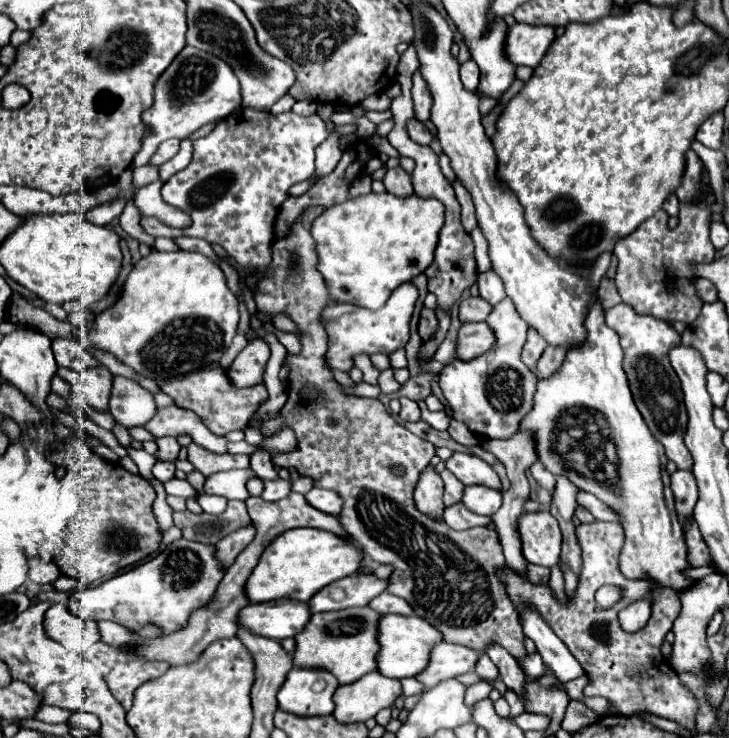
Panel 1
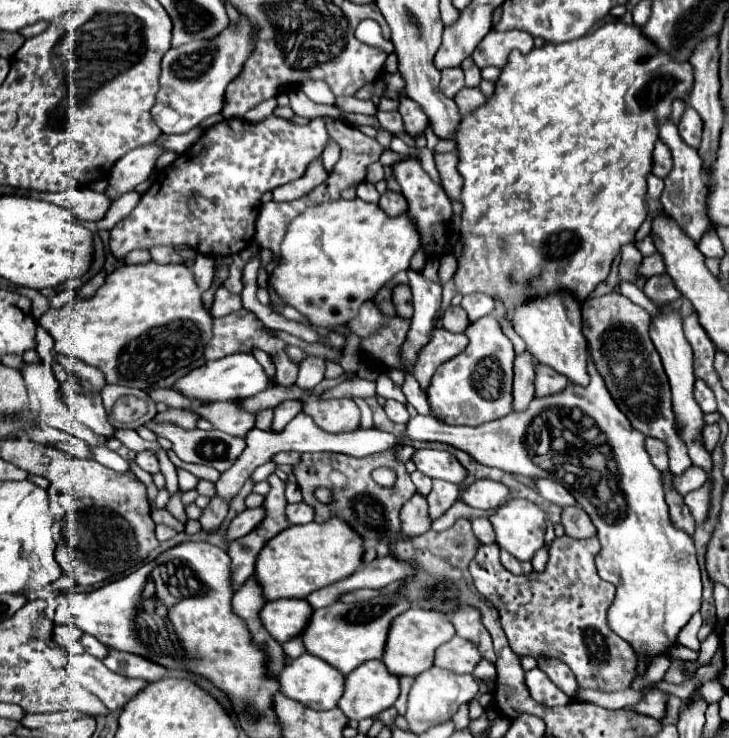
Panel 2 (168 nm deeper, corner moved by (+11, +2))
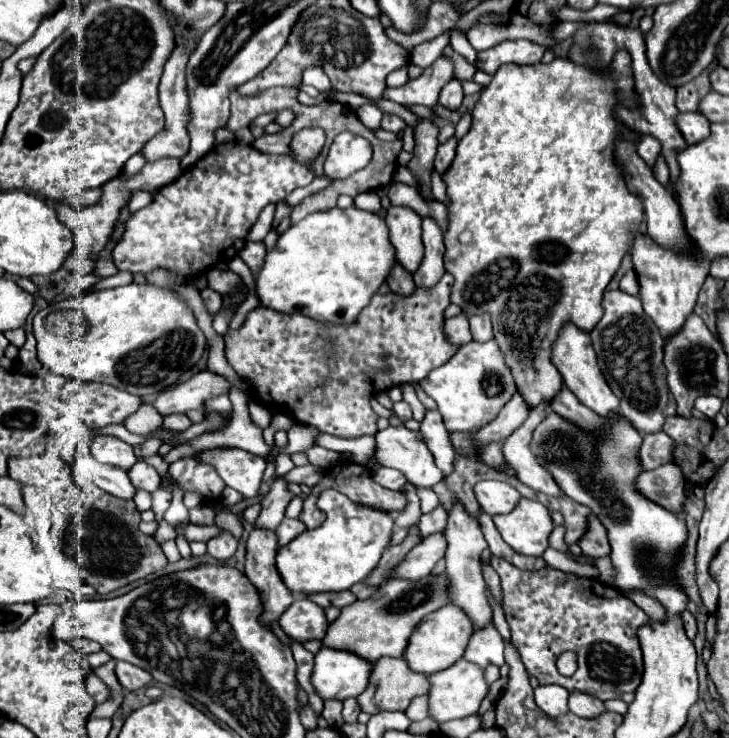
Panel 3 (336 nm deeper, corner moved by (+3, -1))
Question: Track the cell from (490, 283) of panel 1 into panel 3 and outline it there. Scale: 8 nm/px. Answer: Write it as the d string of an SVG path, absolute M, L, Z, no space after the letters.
M489 314L471 316L471 318L469 318L469 324L471 324L473 340L485 342L485 340L491 340L491 338L493 338L493 328L491 328L491 316L489 316Z

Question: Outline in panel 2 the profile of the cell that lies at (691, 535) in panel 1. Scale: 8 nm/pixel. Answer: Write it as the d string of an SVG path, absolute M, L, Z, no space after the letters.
M663 471L663 481L665 481L665 501L669 505L671 521L675 523L675 527L679 527L685 533L693 535L695 521L693 521L693 515L689 513L689 507L685 505L683 497L673 489L673 473L671 471Z

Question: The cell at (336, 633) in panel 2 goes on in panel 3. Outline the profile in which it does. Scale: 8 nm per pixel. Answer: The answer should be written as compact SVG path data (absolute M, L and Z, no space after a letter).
M425 576L425 580L417 582L389 580L371 598L357 600L341 608L337 620L329 624L321 646L357 654L367 662L377 662L383 656L401 656L413 628L421 622L421 618L429 612L435 612L447 602L449 600L445 600L445 576Z

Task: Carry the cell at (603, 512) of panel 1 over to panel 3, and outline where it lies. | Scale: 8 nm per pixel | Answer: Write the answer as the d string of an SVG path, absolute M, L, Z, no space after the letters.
M545 402L539 404L537 408L533 408L533 412L525 420L525 424L521 424L521 428L517 428L505 440L503 454L505 454L507 464L511 464L517 470L519 482L533 488L535 492L543 492L547 496L559 498L561 490L557 488L557 482L553 480L553 476L549 476L549 472L545 468L541 468L541 464L537 464L537 458L529 450L529 440L531 440L533 428L545 418L545 414L547 414Z

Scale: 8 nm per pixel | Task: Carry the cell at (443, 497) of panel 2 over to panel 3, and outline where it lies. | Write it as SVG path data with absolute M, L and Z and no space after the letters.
M439 504L433 512L423 514L419 520L419 530L423 536L435 534L435 532L445 532L445 524L447 524L447 510L443 508L443 504Z

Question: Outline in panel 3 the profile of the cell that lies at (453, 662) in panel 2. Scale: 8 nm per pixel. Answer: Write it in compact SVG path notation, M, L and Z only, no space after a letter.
M491 624L489 628L483 628L483 632L473 632L463 658L467 662L477 664L479 668L487 668L489 664L503 666L503 638Z

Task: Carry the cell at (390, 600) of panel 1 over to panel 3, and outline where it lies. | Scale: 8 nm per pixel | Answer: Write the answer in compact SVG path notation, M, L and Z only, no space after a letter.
M327 592L327 594L317 594L317 596L309 596L313 602L317 602L319 606L327 608L327 606L337 606L337 608L345 608L349 604L353 604L357 598L353 592Z

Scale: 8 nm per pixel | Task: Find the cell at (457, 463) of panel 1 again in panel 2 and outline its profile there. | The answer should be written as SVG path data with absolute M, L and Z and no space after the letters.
M417 449L413 453L413 463L417 471L431 479L441 479L441 481L451 481L455 485L463 483L467 477L467 471L463 465L447 451L437 451L437 449Z

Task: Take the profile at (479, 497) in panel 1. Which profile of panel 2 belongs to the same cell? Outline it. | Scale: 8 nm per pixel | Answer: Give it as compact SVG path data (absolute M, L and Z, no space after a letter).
M479 479L463 491L463 501L475 509L495 509L509 499L509 489L491 479Z

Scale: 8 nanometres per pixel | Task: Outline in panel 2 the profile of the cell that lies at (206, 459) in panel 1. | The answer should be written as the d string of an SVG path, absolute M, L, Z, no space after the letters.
M169 451L167 453L169 455L169 459L173 461L173 465L175 467L181 467L181 469L187 469L189 473L193 473L197 479L207 479L207 481L217 481L217 477L219 477L219 471L217 469L213 469L213 467L201 467L201 465L193 465L193 463L185 463L185 461L181 461L173 451Z

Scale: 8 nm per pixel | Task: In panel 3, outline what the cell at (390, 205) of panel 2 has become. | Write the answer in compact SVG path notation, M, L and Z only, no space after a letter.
M389 206L385 210L385 222L389 226L399 262L409 272L415 272L423 258L421 216L407 206Z

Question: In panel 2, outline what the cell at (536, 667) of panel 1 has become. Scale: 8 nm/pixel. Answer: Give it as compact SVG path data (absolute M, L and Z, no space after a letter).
M533 669L525 673L525 683L531 697L545 707L567 705L571 701L565 693L561 693L561 689L557 689L557 685L553 685L553 681L549 681L549 677L541 669Z

